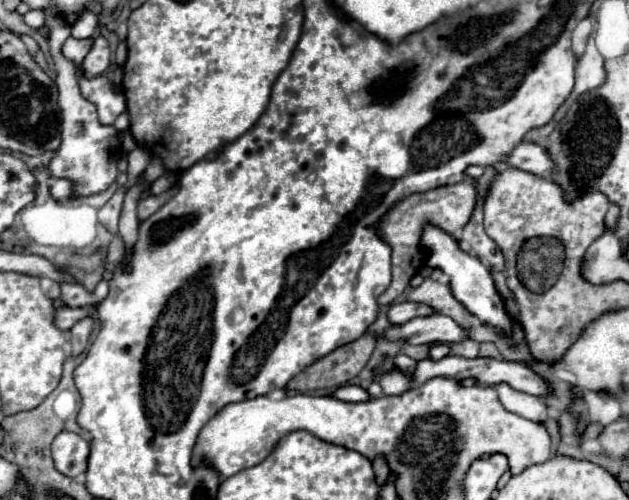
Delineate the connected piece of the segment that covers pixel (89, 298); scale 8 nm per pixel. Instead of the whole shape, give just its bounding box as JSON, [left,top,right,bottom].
[61,280,109,308]

